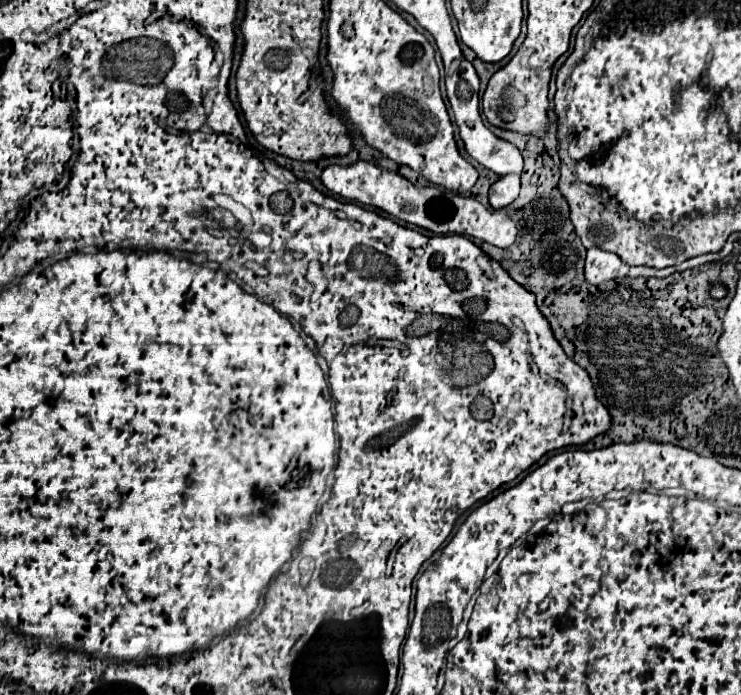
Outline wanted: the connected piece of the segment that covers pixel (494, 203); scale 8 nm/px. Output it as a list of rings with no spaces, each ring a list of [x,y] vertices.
[[[508,174],[498,178],[492,188],[490,188],[490,206],[500,210],[512,204],[520,194],[520,176],[518,174]]]

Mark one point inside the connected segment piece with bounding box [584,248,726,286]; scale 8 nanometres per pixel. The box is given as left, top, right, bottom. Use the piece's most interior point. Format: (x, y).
(601, 266)

